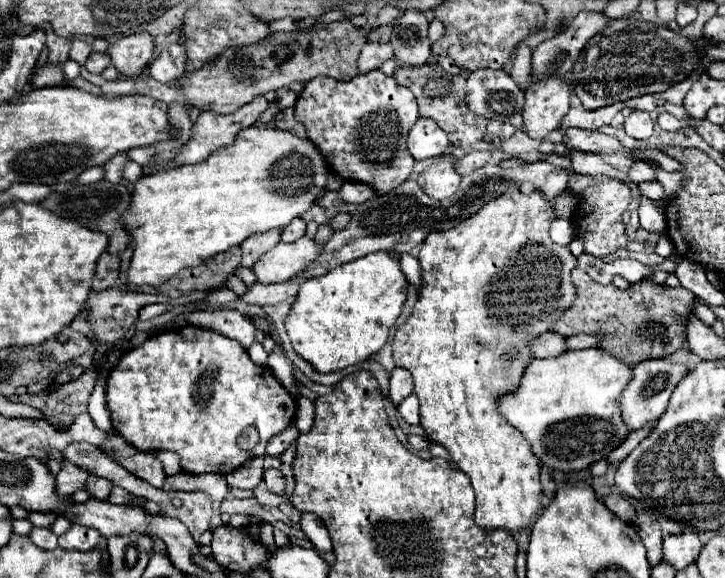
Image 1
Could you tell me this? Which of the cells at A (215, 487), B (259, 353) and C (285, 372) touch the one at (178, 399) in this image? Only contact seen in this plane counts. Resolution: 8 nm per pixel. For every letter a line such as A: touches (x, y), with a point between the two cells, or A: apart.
A: touches (203, 473)
B: touches (253, 361)
C: touches (279, 381)

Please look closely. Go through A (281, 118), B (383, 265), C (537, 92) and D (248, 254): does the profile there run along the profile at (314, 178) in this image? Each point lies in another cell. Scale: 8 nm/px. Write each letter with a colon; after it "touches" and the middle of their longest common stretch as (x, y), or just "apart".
A: touches (289, 130)
B: apart
C: apart
D: touches (259, 232)

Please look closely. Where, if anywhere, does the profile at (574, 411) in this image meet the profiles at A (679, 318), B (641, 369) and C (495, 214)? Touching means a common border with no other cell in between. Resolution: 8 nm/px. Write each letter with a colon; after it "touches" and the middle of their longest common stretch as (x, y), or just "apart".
A: touches (616, 356)
B: touches (620, 403)
C: touches (513, 425)

